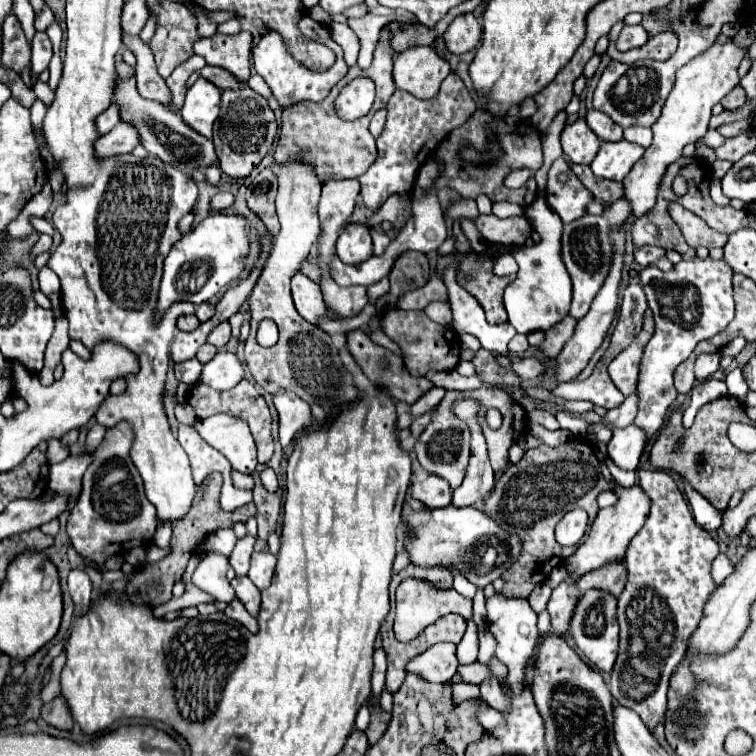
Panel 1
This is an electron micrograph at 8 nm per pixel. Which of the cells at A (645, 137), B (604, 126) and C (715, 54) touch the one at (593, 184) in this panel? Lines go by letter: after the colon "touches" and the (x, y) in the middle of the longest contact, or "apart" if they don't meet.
A: apart
B: apart
C: touches (624, 188)

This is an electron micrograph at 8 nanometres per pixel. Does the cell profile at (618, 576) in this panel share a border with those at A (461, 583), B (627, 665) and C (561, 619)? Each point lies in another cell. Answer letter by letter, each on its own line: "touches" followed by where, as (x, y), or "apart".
A: apart
B: touches (626, 579)
C: touches (577, 586)

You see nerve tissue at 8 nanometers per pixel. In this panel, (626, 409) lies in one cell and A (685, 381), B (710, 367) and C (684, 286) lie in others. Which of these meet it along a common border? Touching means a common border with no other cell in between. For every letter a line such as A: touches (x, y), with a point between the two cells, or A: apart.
A: apart
B: apart
C: touches (638, 406)

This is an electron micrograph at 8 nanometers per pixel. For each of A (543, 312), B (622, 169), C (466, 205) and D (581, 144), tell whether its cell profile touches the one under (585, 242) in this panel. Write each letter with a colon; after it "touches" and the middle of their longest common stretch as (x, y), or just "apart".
A: touches (560, 253)
B: apart
C: apart
D: apart

